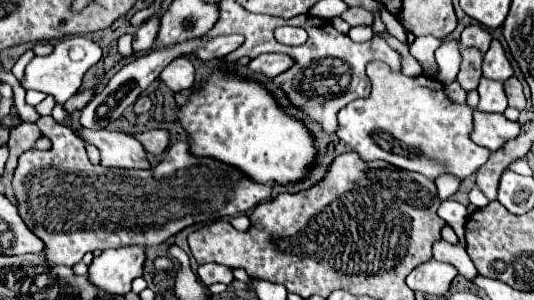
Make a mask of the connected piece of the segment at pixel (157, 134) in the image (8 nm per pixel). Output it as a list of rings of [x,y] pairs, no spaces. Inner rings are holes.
[[[153,129],[147,133],[139,133],[137,139],[145,147],[145,151],[149,151],[153,155],[161,155],[169,145],[169,133],[165,129]]]

